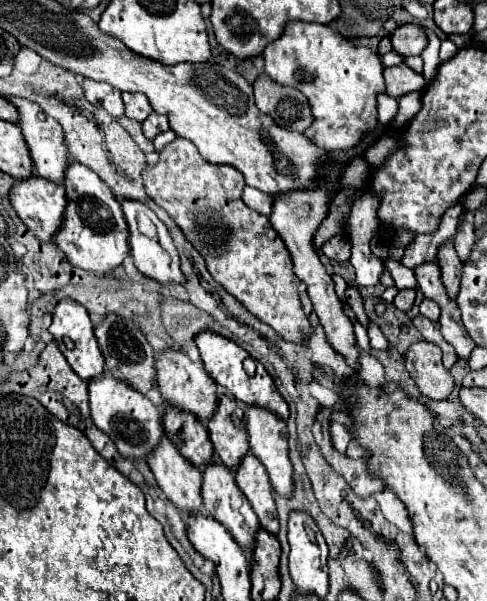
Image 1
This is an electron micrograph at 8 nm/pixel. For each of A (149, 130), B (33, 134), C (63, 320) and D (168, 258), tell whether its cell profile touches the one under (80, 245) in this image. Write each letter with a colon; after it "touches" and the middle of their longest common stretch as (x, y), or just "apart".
A: apart
B: touches (65, 170)
C: apart
D: touches (126, 225)

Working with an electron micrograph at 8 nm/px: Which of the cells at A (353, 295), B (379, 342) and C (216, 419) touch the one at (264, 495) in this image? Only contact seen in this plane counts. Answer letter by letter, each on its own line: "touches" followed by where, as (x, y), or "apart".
A: apart
B: apart
C: touches (241, 460)

